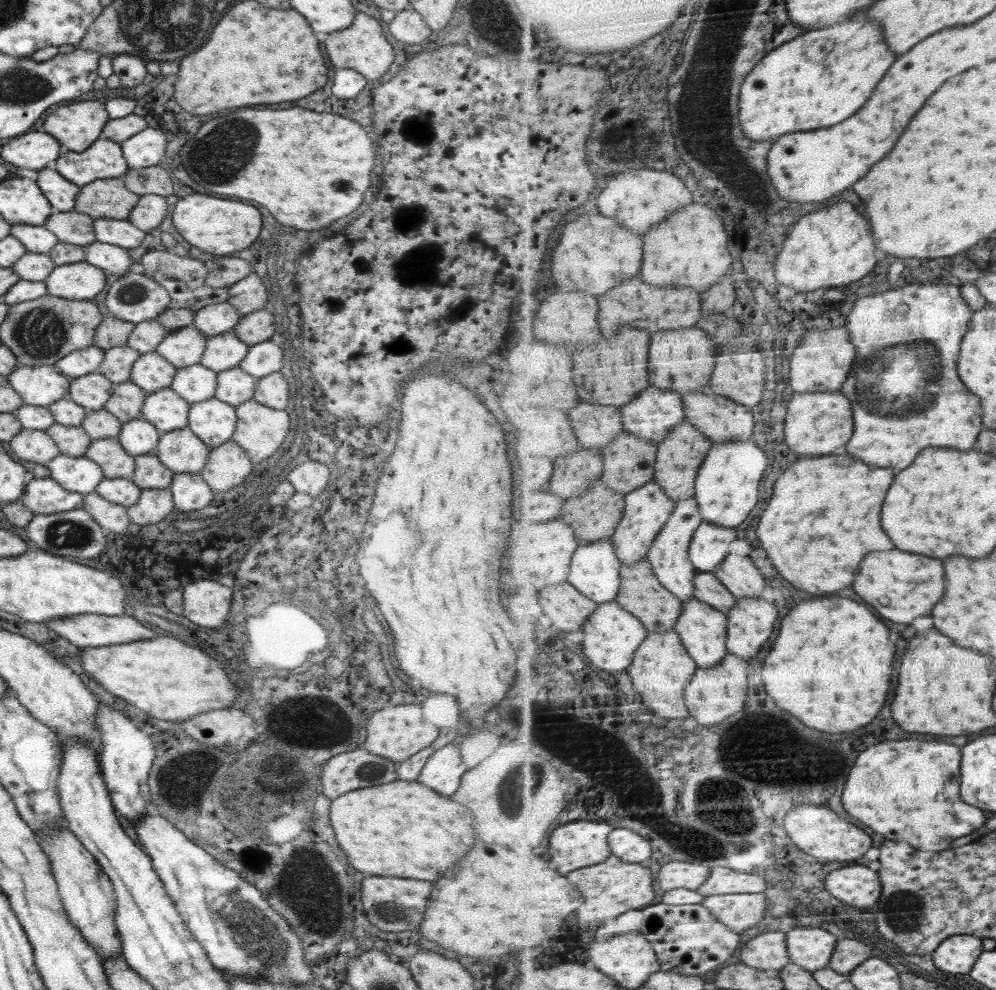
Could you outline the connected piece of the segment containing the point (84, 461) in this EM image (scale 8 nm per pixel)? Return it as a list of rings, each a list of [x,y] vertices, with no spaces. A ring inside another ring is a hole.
[[[60,453],[47,462],[46,467],[50,470],[50,478],[64,490],[84,495],[94,493],[98,483],[105,477],[100,466],[84,456],[71,457]]]

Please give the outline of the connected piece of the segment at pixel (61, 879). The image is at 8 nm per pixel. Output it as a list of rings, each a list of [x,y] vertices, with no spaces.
[[[62,820],[60,825],[50,825],[48,829],[38,831],[36,836],[42,851],[44,851],[50,859],[52,876],[54,876],[54,880],[56,880],[61,901],[67,910],[68,918],[72,921],[72,924],[80,931],[80,934],[83,934],[85,941],[99,954],[98,958],[100,958],[102,962],[106,962],[106,960],[110,960],[110,958],[120,958],[122,947],[121,940],[119,939],[120,932],[117,932],[115,925],[117,900],[113,893],[114,886],[112,885],[112,881],[102,872],[102,868],[100,868],[97,860],[88,850],[84,849],[84,846],[82,846],[80,840],[76,838],[76,835],[68,830],[68,824],[65,820]]]

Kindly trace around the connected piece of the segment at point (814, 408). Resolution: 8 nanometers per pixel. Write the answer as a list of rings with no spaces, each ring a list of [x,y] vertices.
[[[842,391],[812,392],[798,394],[790,404],[790,416],[786,423],[788,444],[806,456],[834,454],[838,448],[846,446],[854,436],[854,405]]]

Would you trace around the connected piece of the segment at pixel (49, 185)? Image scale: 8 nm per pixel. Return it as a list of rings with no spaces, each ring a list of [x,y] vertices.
[[[43,168],[38,171],[35,183],[40,186],[42,194],[48,199],[55,212],[70,212],[74,208],[76,195],[80,192],[78,186],[62,178],[56,170]]]

